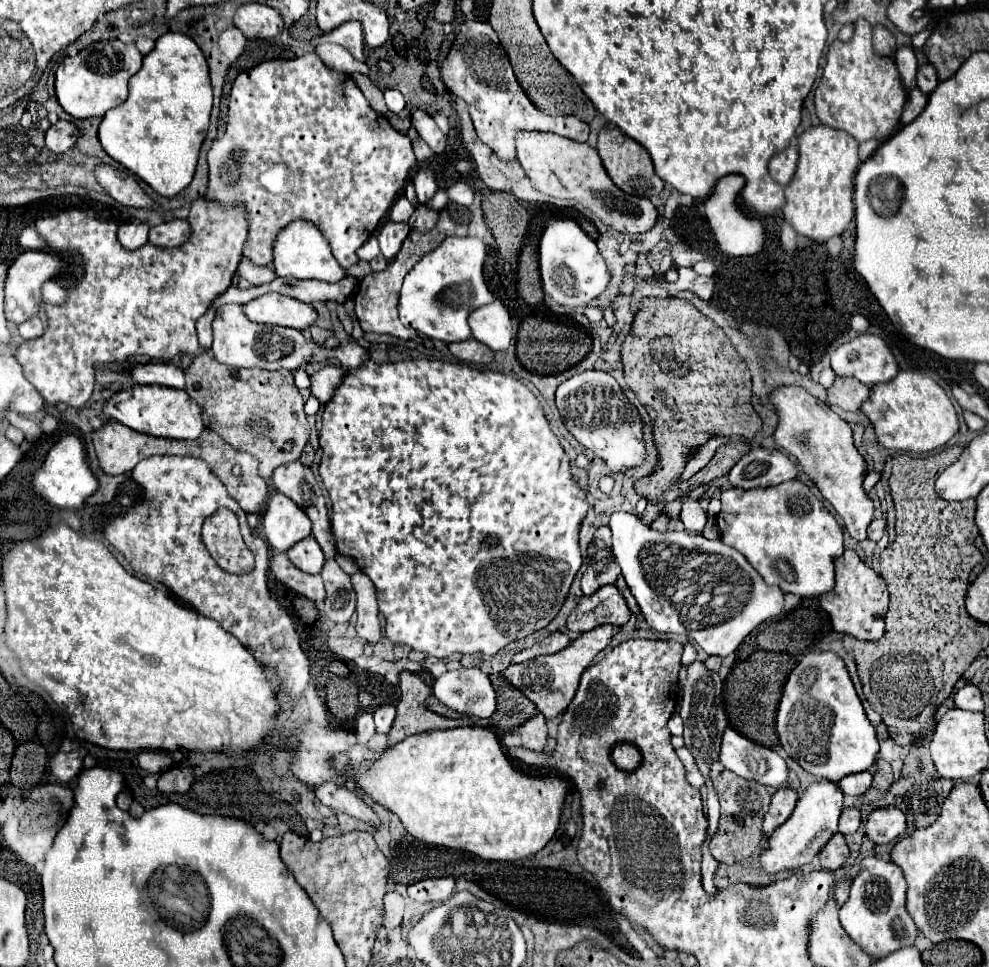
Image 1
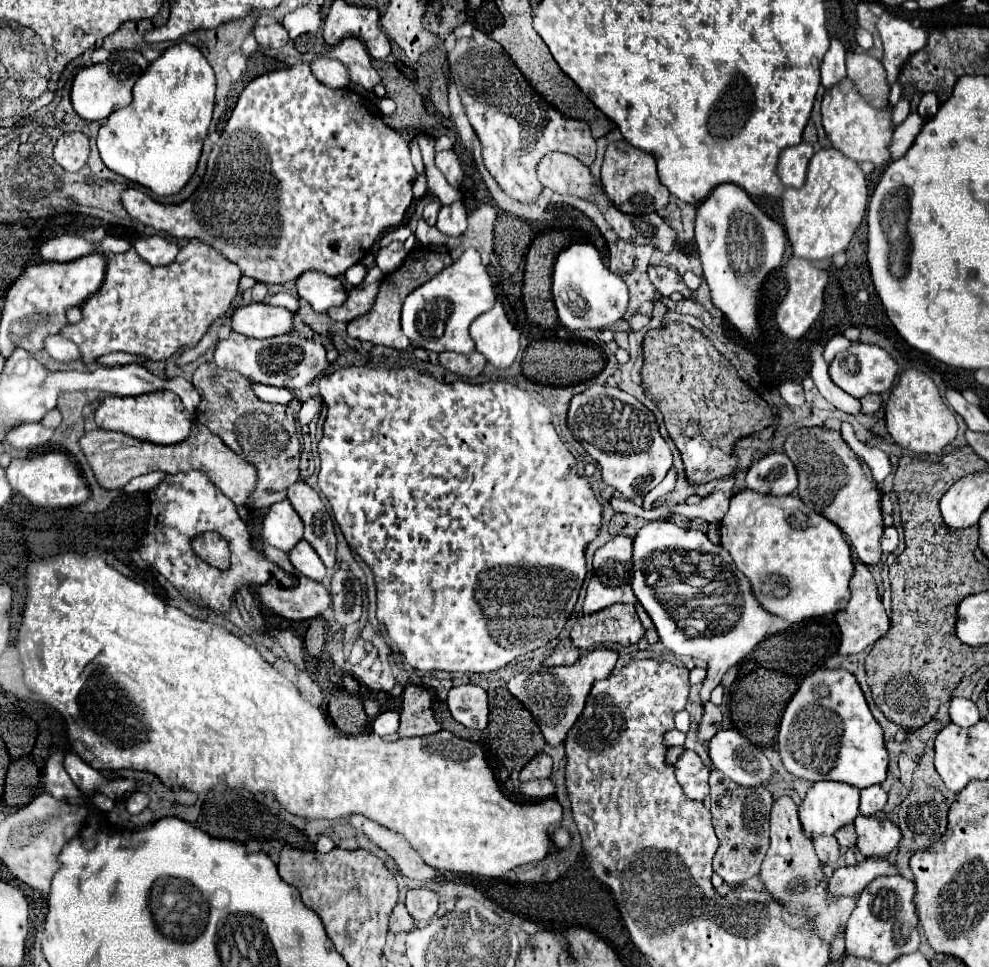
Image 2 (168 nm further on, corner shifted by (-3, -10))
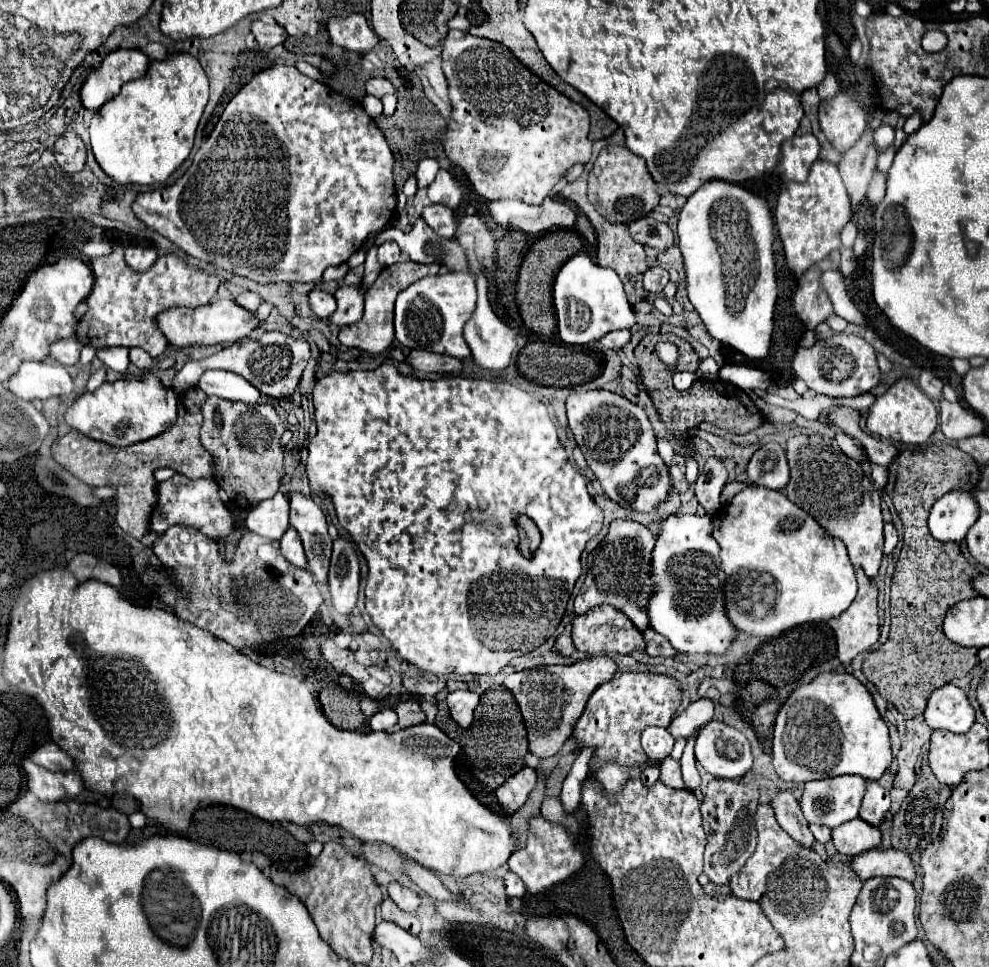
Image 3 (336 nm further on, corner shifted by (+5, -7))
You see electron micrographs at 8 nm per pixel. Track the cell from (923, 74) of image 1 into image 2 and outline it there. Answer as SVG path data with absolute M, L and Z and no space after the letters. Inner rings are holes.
M925 92L925 94L923 94L923 98L921 98L921 102L919 102L917 112L923 116L923 120L931 120L931 118L935 116L937 108L939 108L937 94L935 94L935 92Z

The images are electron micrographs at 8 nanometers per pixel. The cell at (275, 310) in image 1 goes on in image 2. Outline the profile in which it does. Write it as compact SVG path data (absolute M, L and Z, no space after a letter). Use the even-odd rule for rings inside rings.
M265 302L249 304L233 312L231 324L235 332L251 338L273 338L293 332L293 312Z

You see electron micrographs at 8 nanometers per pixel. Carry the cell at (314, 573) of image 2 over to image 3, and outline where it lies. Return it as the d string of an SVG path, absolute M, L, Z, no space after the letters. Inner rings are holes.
M289 527L283 537L281 537L281 553L285 555L287 561L291 561L295 567L307 567L307 559L305 559L305 553L303 553L303 545L301 545L301 539L299 539L299 533Z

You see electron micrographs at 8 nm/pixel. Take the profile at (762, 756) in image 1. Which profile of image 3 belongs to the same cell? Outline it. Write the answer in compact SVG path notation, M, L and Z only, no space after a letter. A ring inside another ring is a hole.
M709 721L695 739L697 763L717 779L739 779L753 765L753 753L743 733Z

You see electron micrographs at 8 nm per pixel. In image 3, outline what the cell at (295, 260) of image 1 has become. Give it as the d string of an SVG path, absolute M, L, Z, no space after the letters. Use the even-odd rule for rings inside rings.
M313 289L309 293L309 307L319 319L327 319L335 311L335 299L333 299L333 295L329 295L325 291Z

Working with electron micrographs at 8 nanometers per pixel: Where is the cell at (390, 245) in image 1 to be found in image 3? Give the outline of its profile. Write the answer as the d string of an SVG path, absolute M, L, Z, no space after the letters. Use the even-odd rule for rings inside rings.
M385 241L379 249L377 249L377 259L383 267L389 267L393 263L397 263L399 259L399 247L395 241Z

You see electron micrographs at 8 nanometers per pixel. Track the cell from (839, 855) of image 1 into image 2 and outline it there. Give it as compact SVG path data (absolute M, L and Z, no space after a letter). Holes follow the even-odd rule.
M817 836L813 840L813 846L815 846L815 852L817 852L817 858L821 864L827 864L827 866L835 866L839 856L841 856L841 850L839 850L839 844L835 840L835 836Z

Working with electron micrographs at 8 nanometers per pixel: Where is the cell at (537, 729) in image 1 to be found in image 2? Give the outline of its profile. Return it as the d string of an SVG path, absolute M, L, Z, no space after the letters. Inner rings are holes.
M539 752L539 756L535 756L535 760L531 760L529 764L523 766L521 770L521 780L535 780L535 778L547 778L551 776L553 770L553 760L549 754Z

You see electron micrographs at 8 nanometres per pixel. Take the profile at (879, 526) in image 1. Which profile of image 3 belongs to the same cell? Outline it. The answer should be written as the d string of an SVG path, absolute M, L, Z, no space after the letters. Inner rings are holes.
M885 523L885 555L891 555L897 545L897 529L893 523Z

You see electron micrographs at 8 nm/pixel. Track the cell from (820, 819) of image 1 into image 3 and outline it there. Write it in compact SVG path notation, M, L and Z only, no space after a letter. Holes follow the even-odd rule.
M839 775L833 779L823 779L823 781L809 781L805 783L803 797L801 797L801 809L803 815L809 823L815 825L825 825L825 827L837 827L845 821L851 821L859 815L863 793L865 793L867 779L859 775Z

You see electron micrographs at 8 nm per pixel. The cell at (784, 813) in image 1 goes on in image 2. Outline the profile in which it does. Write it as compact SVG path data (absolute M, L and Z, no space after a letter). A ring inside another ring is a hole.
M781 796L773 802L771 808L771 844L767 850L767 856L761 864L761 878L765 884L765 890L775 896L779 902L783 902L791 910L801 910L811 914L817 920L817 932L823 940L831 942L833 936L841 926L845 926L849 914L855 908L855 898L843 896L835 902L827 900L825 894L825 880L827 876L821 872L821 864L815 856L811 840L805 840L801 832L801 824L797 818L797 804L789 796Z

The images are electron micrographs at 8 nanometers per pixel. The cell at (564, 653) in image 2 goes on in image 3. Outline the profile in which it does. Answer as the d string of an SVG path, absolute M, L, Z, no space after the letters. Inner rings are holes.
M567 627L567 629L559 635L555 647L557 647L557 651L559 651L563 657L569 657L569 655L575 651L575 645L573 645L573 641L571 641L571 627Z

